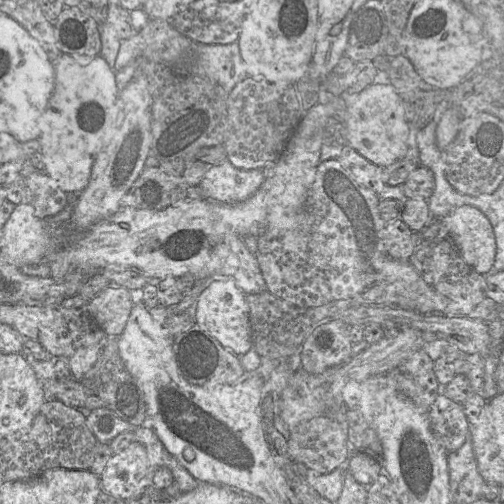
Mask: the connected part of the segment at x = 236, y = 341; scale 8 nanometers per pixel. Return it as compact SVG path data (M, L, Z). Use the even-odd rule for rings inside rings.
M233 279L216 280L205 288L197 299L195 322L238 357L254 347L246 297Z

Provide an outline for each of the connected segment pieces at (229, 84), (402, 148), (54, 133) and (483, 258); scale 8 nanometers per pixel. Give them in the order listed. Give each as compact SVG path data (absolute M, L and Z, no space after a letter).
M142 7L130 12L130 23L136 33L131 38L122 40L114 64L115 71L126 67L138 57L145 57L149 61L186 71L187 74L205 76L228 93L236 84L248 77L238 42L225 45L196 43L178 32L171 24L171 20L150 19Z
M372 83L359 94L351 95L344 125L347 145L383 168L405 156L414 135L405 118L401 97L391 84Z
M62 54L51 61L55 69L55 87L48 105L41 116L39 142L46 172L66 193L80 193L89 183L92 167L107 137L107 120L119 95L115 71L101 55L79 58Z
M463 205L444 217L448 237L453 241L464 261L480 274L487 274L493 267L496 243L492 226L487 217L476 207Z

